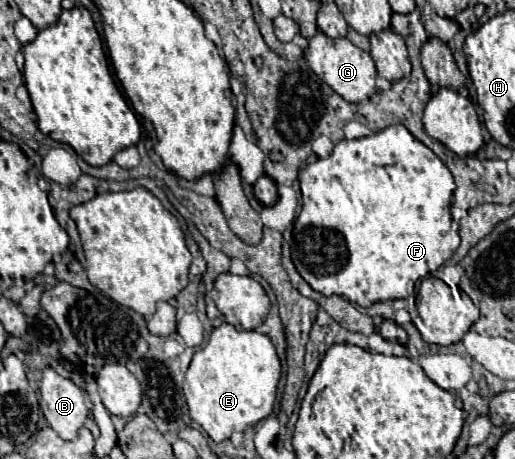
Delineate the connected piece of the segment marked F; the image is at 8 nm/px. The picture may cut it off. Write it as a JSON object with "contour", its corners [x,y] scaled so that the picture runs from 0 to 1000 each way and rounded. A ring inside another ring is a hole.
{"contour":[[[781,270],[753,275],[711,301],[660,305],[637,344],[590,362],[579,392],[586,458],[571,488],[567,571],[583,601],[629,645],[656,641],[695,667],[792,649],[804,636],[804,614],[874,566],[893,532],[874,471],[874,436],[885,414],[882,388],[866,357]]]}

